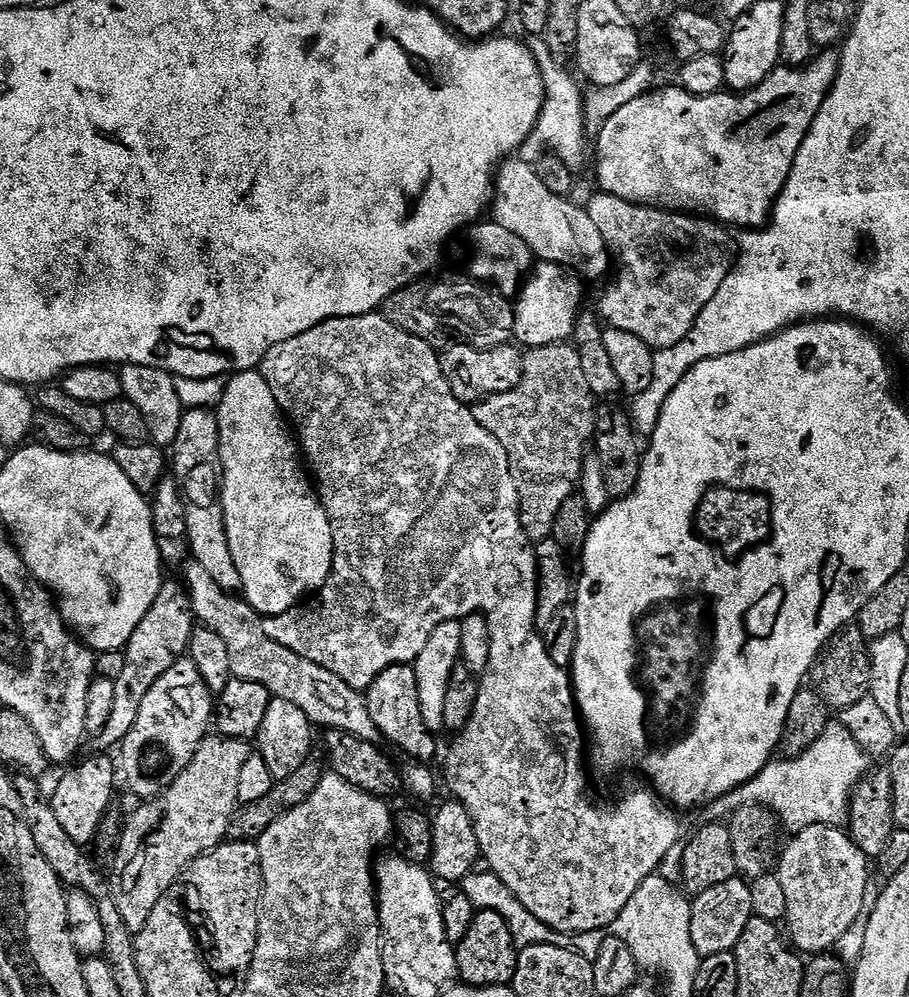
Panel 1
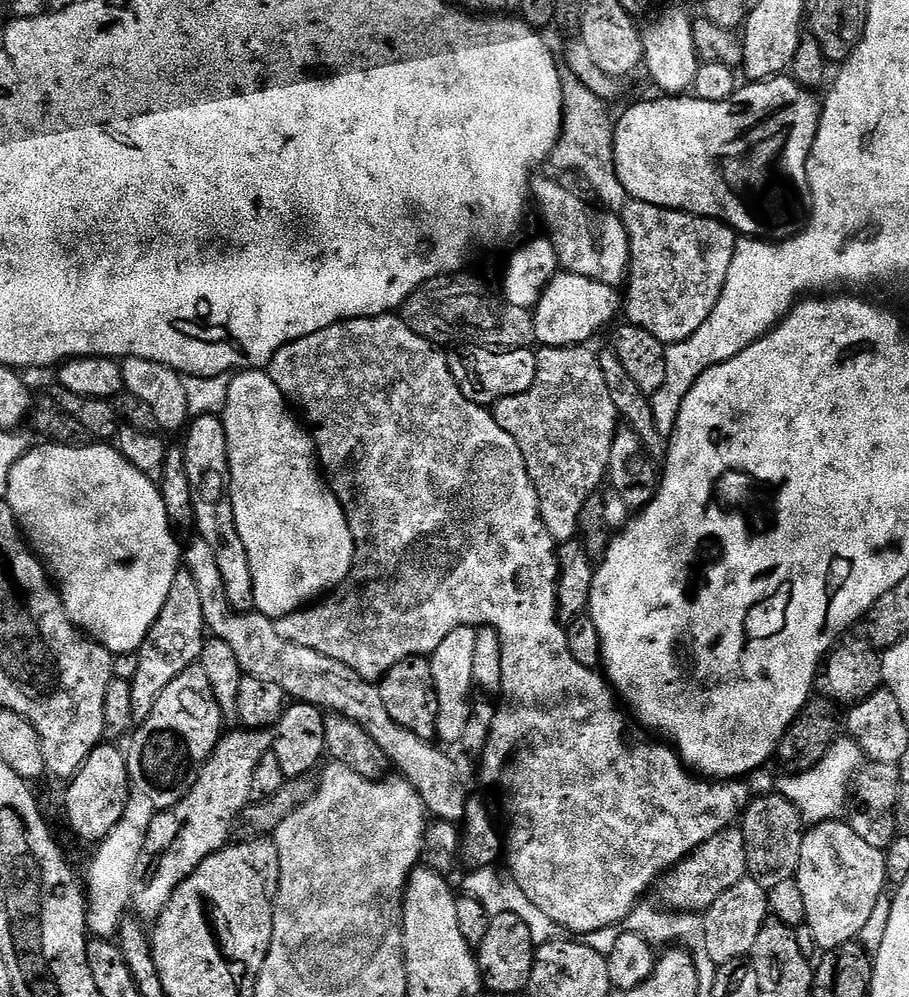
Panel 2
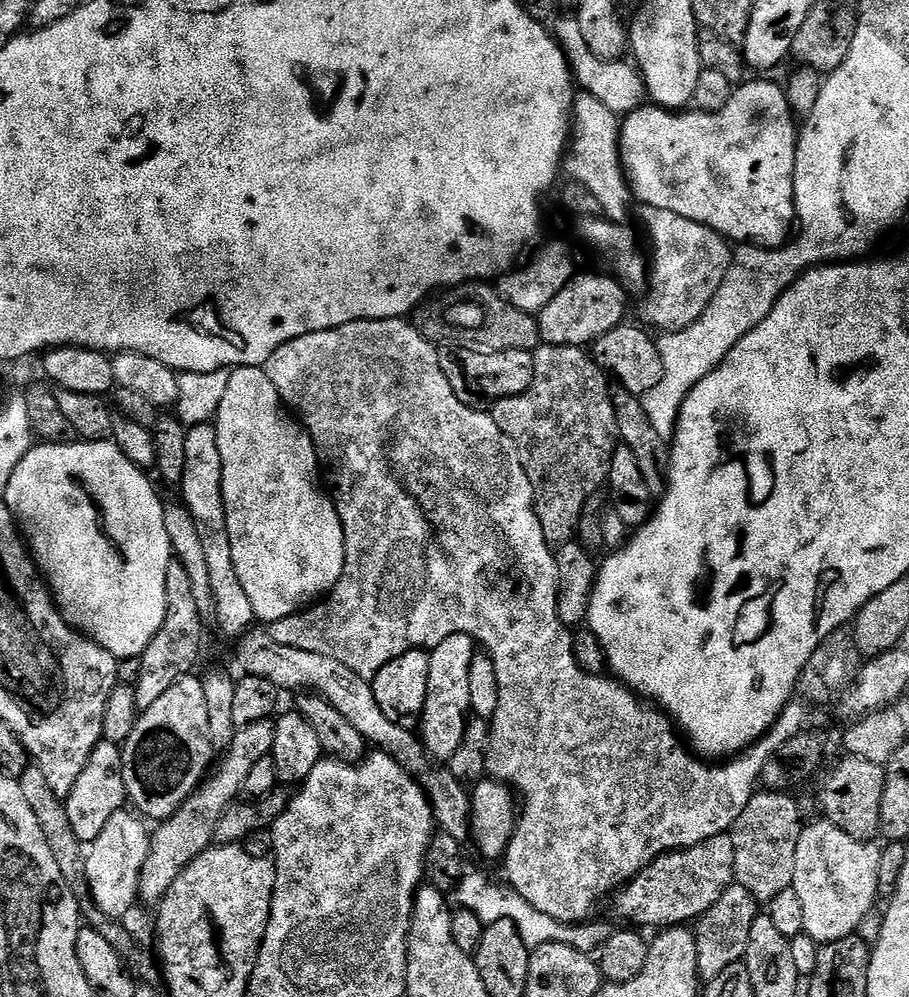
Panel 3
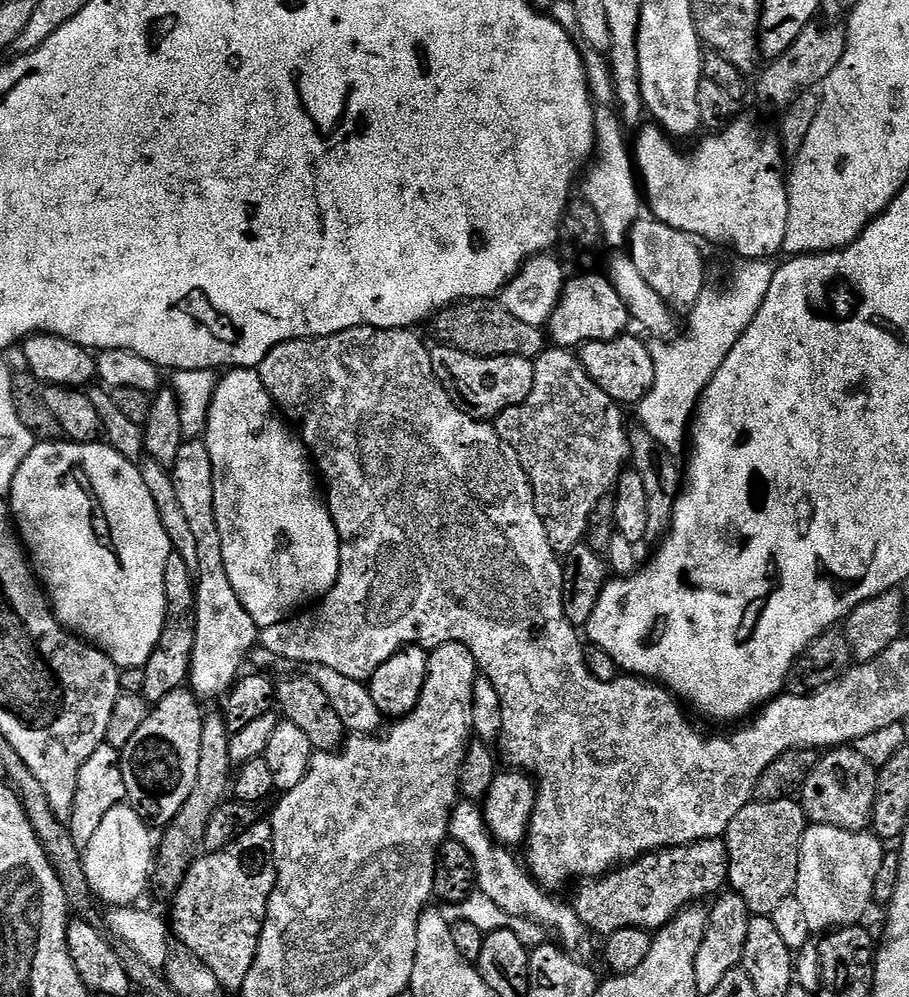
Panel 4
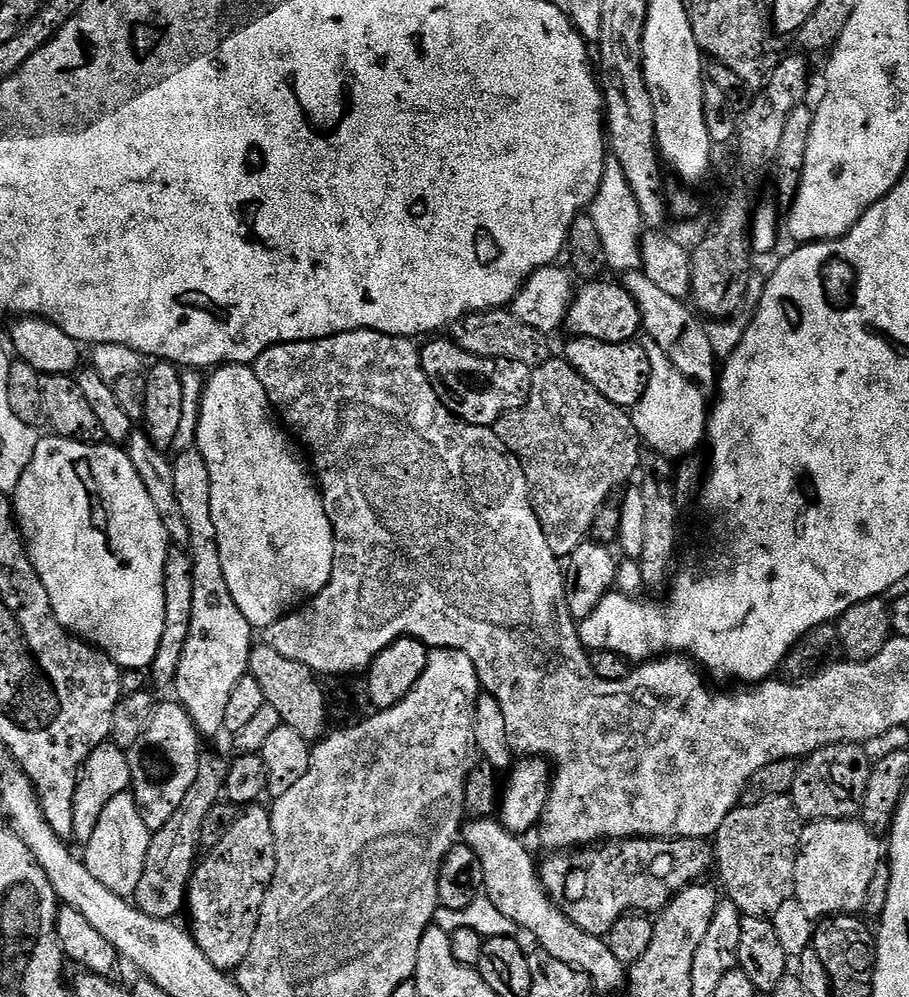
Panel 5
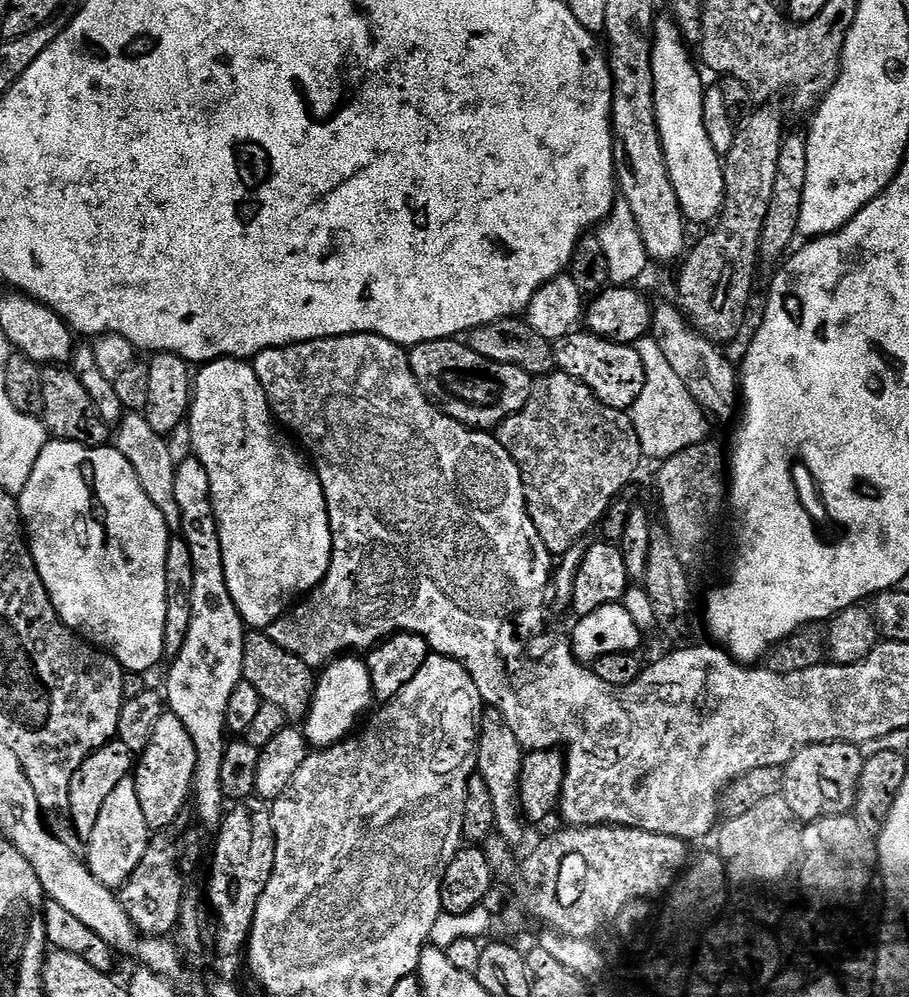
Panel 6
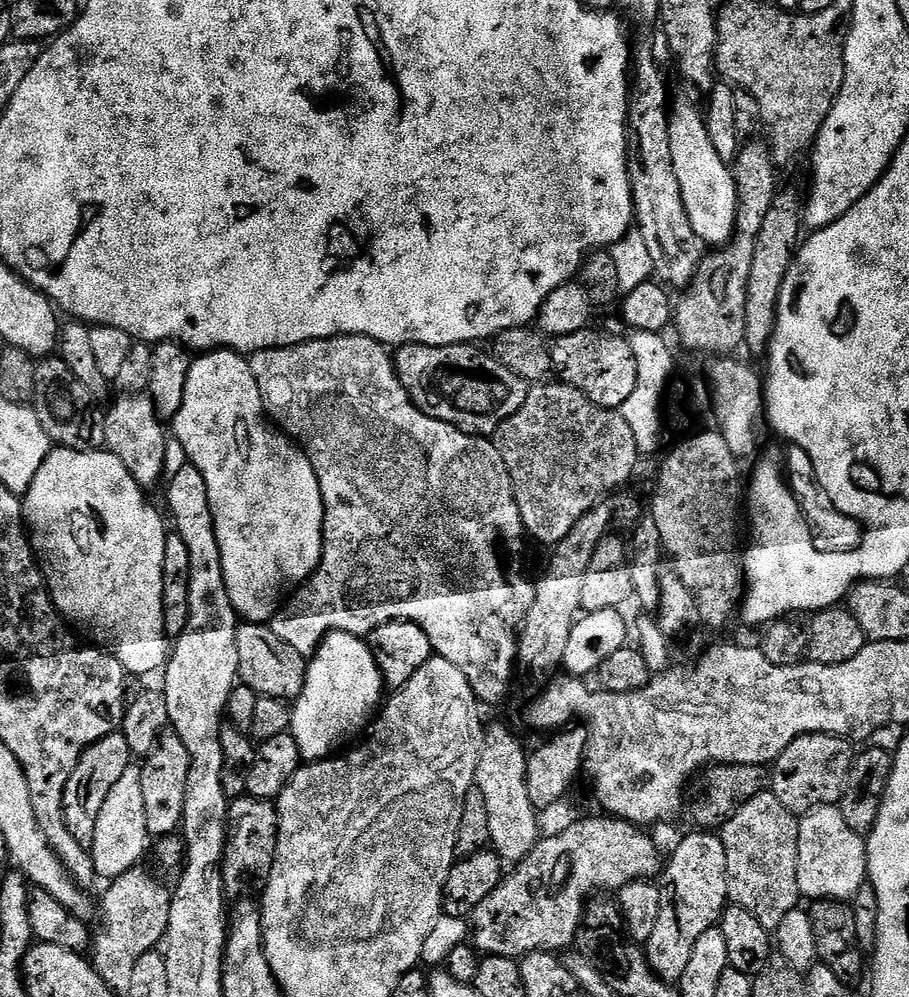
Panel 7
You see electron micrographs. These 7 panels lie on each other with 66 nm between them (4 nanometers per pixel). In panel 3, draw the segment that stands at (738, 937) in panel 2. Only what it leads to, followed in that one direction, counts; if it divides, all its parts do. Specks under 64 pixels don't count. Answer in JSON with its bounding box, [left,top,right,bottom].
[695,883,758,981]

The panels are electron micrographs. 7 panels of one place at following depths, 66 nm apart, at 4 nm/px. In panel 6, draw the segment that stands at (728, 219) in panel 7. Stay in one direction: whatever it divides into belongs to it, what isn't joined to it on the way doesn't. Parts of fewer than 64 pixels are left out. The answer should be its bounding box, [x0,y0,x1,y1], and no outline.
[651,16,725,223]

